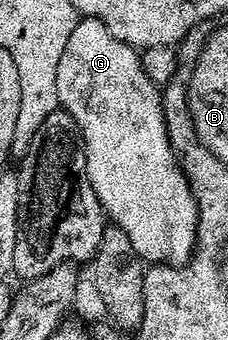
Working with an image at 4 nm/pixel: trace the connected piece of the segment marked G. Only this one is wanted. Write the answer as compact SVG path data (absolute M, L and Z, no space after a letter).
M79 17L76 28L72 28L72 36L68 36L68 44L60 56L60 64L56 64L56 92L58 93L58 105L63 110L67 110L76 120L80 128L80 136L84 144L84 160L86 161L86 171L88 180L92 184L92 192L96 192L96 200L102 206L103 215L113 225L118 226L132 240L132 248L136 248L139 258L146 264L181 264L189 262L190 257L194 255L196 243L198 240L198 205L194 199L194 191L190 188L190 182L186 179L186 173L183 172L181 165L170 146L170 137L166 131L166 110L162 106L162 98L159 87L154 85L142 67L142 60L139 51L135 47L124 44L116 40L108 32L108 28L100 20L95 18Z

